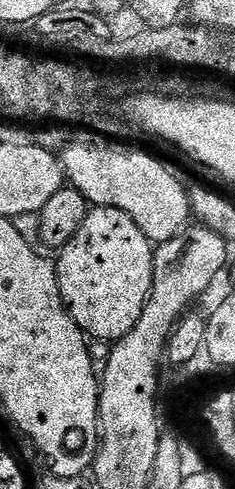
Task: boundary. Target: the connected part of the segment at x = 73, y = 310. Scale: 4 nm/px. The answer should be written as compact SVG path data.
M92 207L86 221L82 221L82 229L70 237L65 247L59 248L60 260L55 260L56 280L64 306L68 308L70 317L80 326L89 340L108 339L115 341L126 337L134 325L138 325L138 317L142 317L142 309L148 300L152 288L152 257L154 244L134 225L134 221L122 209L113 207Z

